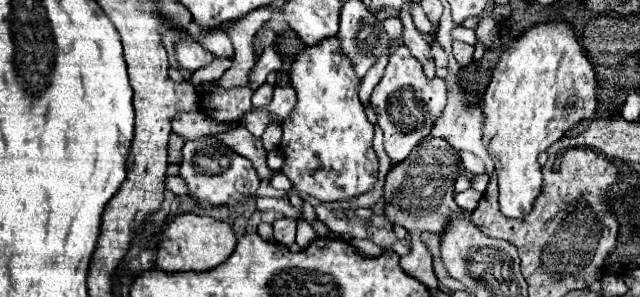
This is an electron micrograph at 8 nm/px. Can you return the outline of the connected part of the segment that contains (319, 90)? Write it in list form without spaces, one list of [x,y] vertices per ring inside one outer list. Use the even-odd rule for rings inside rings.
[[[338,34],[324,38],[322,44],[296,52],[288,74],[298,102],[282,122],[282,172],[296,190],[322,202],[344,200],[368,192],[376,182],[378,170],[378,158],[372,150],[374,126],[368,122],[358,100],[360,78],[352,68],[352,60],[344,56]]]

